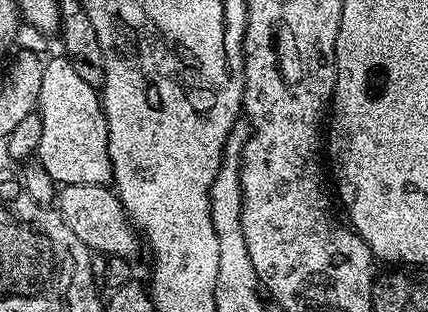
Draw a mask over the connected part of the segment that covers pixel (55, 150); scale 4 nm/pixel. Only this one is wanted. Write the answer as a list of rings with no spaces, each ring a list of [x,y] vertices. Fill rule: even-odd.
[[[57,55],[47,59],[43,66],[36,109],[42,120],[37,163],[58,186],[78,183],[109,185],[114,178],[114,164],[108,154],[108,126],[99,89],[88,86],[65,55]]]

